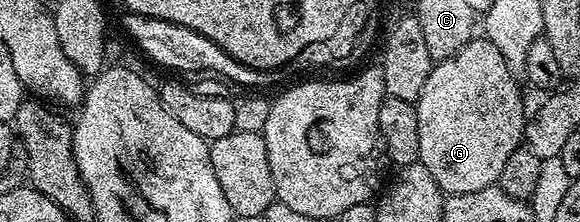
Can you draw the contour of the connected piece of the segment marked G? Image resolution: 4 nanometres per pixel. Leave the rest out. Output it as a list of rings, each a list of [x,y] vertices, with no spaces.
[[[472,37],[455,55],[436,62],[417,100],[417,129],[421,137],[419,162],[429,169],[433,180],[447,195],[463,195],[498,184],[509,153],[525,139],[524,92],[519,92],[501,49],[492,39]]]

